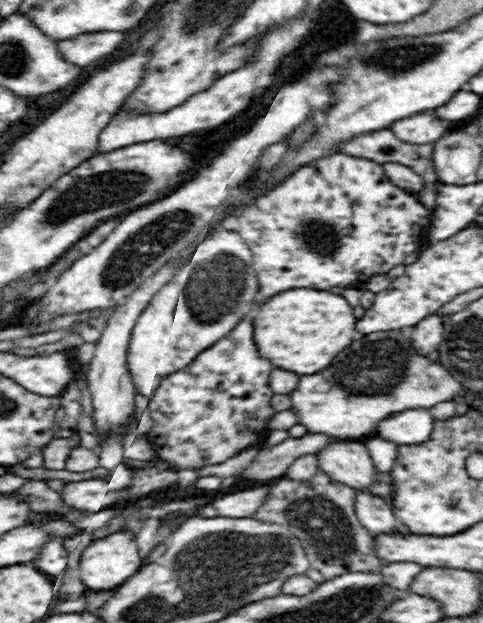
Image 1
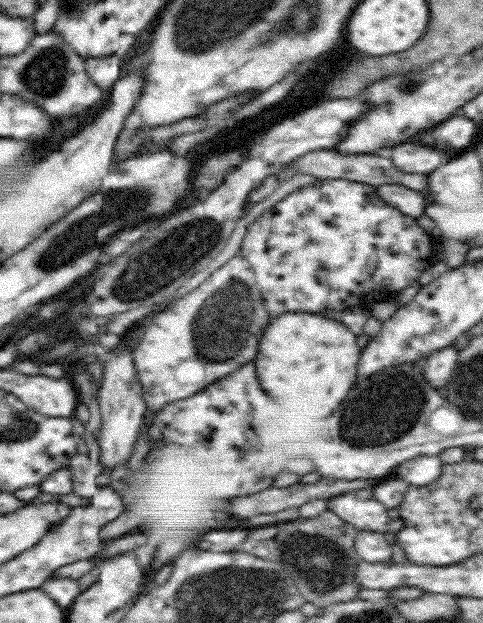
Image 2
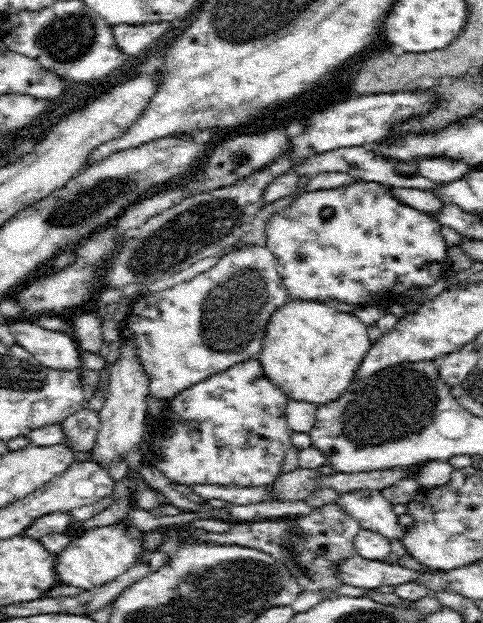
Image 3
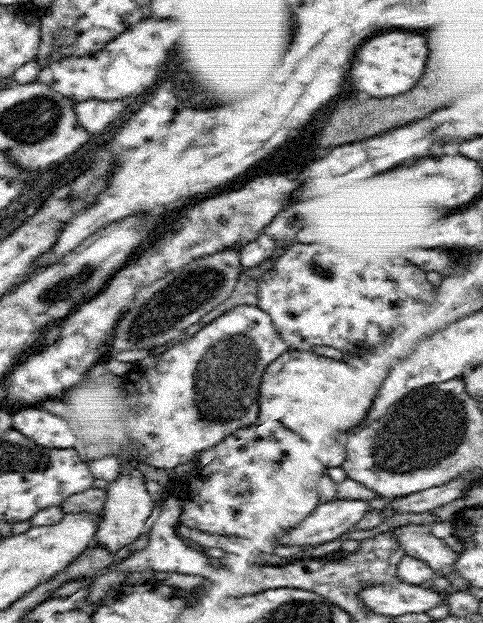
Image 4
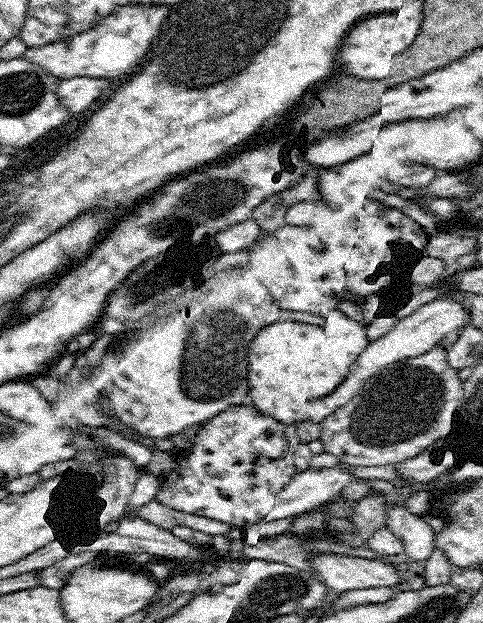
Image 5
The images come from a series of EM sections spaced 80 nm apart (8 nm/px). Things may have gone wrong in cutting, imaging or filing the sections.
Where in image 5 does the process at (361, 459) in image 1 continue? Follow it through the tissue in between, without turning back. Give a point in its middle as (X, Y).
(411, 529)

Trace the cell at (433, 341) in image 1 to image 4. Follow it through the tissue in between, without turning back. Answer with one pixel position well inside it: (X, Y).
(482, 382)

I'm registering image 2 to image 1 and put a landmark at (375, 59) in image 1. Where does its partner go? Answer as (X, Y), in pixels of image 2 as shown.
(377, 91)

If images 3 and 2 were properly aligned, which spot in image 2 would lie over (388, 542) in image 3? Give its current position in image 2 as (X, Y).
(392, 543)

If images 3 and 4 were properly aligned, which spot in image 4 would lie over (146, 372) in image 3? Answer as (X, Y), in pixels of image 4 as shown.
(147, 443)

